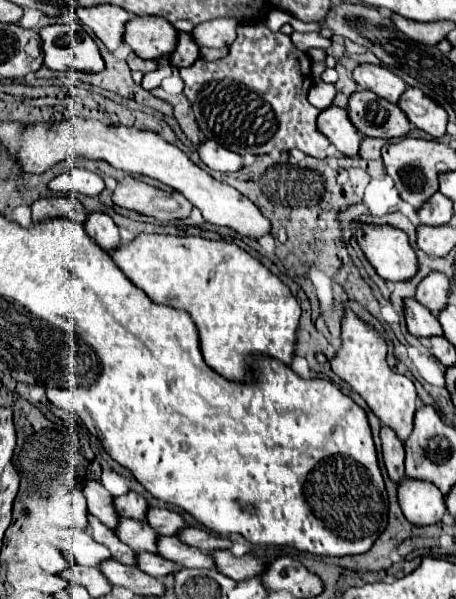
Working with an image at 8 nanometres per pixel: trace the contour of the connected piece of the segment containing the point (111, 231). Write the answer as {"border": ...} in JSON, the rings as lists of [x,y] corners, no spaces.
{"border":[[[101,212],[89,214],[85,222],[85,232],[107,252],[113,252],[117,250],[117,246],[121,246],[119,228],[113,224],[113,220],[107,214],[101,214]]]}

